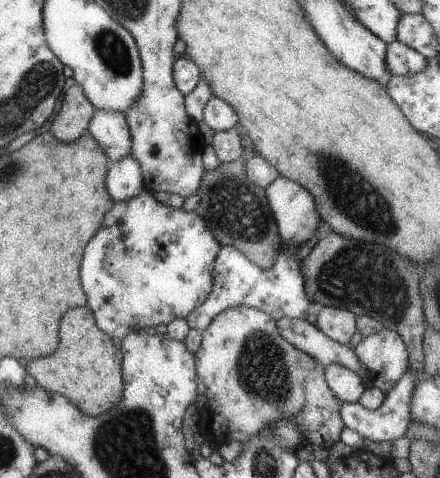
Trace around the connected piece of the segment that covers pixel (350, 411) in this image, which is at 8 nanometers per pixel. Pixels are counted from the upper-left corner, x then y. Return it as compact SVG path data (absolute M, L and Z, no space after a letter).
M408 367L392 386L392 389L385 394L385 398L379 408L368 411L357 403L342 403L339 416L343 427L356 432L363 440L368 440L368 442L393 441L402 437L410 422L410 415L408 415L409 399L416 382L417 374Z

